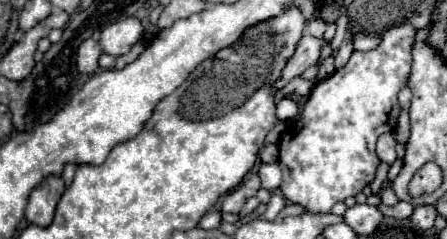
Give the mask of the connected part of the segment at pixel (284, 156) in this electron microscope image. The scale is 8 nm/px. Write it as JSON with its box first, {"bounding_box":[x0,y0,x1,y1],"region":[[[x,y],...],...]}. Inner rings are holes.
{"bounding_box":[279,22,417,214],"region":[[[409,22],[393,26],[383,34],[383,40],[373,50],[355,50],[343,68],[315,84],[309,100],[301,110],[299,122],[293,122],[279,140],[279,166],[283,172],[281,192],[291,204],[305,206],[305,210],[313,214],[329,214],[337,202],[355,198],[359,192],[363,192],[367,184],[373,182],[379,166],[379,158],[375,152],[377,138],[385,132],[393,132],[401,114],[401,104],[397,104],[397,96],[409,80],[415,34],[417,28],[413,28]]]}

